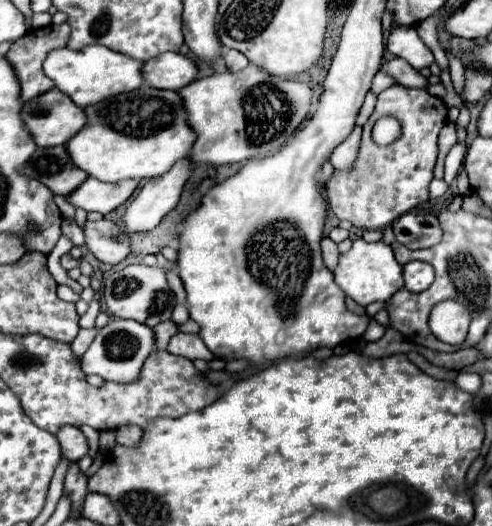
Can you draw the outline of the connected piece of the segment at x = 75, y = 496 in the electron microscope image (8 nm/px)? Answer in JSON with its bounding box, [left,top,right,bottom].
[63,462,87,508]

